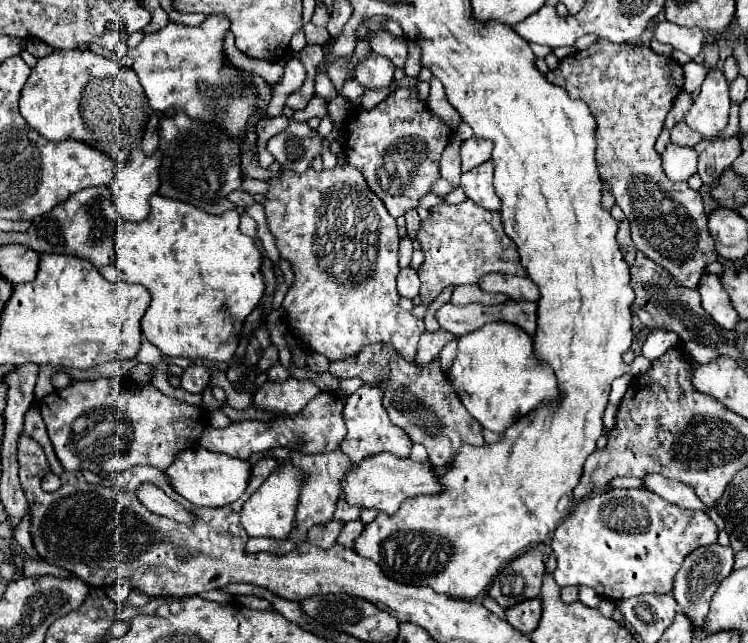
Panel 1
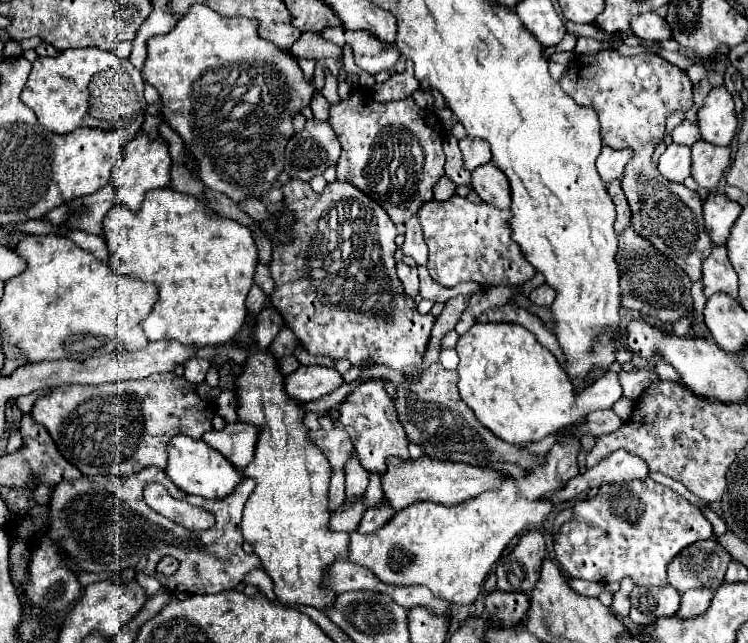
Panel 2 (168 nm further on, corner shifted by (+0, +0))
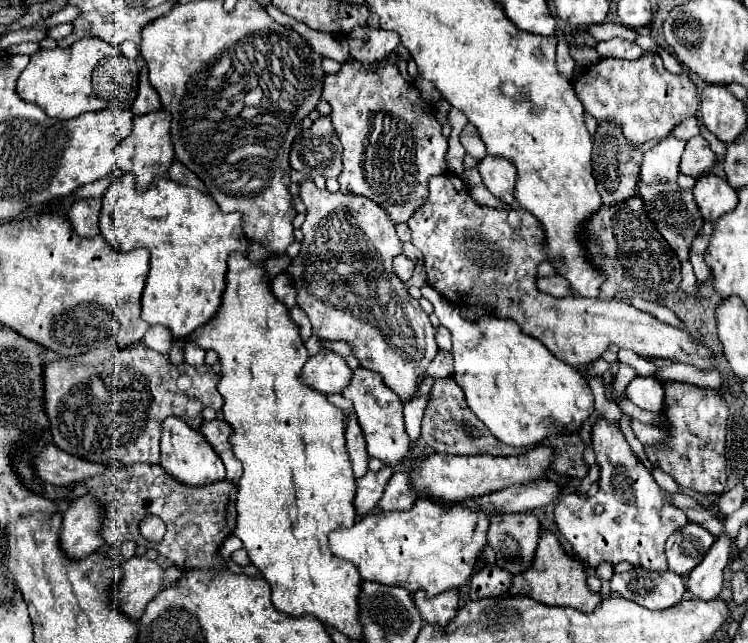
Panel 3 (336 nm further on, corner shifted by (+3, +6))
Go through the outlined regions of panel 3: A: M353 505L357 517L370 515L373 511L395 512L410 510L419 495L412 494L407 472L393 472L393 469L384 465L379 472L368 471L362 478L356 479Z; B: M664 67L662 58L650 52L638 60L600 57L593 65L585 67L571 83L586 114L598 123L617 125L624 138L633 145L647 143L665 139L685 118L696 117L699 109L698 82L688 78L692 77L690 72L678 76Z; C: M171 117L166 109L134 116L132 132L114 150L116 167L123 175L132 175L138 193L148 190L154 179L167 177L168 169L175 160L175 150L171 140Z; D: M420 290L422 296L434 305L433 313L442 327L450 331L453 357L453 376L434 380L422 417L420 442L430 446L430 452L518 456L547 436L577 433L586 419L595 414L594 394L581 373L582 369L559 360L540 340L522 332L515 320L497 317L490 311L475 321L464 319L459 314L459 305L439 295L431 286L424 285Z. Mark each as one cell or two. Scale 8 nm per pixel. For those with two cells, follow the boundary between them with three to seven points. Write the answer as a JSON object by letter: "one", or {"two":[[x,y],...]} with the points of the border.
{"A":{"two":[[393,472],[382,489],[379,500],[374,505],[375,510]]},"B":"one","C":"one","D":{"two":[[453,376],[464,394],[469,409],[499,441],[510,446],[529,448]]}}

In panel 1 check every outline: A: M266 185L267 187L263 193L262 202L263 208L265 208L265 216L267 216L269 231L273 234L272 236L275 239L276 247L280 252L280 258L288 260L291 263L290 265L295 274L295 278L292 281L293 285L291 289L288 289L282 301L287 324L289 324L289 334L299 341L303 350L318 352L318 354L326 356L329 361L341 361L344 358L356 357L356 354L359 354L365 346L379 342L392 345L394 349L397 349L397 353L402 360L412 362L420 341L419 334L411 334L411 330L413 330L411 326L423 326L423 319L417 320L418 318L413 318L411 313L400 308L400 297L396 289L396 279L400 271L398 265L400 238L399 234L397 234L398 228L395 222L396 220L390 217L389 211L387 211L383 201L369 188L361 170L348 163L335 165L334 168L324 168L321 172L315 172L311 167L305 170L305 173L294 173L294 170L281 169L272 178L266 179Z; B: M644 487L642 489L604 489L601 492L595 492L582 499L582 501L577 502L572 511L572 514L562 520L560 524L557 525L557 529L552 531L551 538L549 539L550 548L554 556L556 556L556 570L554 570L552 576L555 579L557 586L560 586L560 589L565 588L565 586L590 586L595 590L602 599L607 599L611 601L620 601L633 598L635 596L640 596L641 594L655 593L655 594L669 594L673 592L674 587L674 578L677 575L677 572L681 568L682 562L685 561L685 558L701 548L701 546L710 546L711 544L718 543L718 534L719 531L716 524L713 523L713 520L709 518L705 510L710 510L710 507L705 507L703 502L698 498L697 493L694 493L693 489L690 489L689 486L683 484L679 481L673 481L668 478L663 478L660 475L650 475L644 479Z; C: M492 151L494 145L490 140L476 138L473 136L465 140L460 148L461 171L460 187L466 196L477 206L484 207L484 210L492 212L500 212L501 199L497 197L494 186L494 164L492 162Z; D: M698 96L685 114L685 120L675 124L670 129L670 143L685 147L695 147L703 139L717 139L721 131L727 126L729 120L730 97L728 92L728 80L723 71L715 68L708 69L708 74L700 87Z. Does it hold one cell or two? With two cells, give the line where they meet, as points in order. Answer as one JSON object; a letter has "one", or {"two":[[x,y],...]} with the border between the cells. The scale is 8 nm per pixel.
{"A":"one","B":{"two":[[643,487],[654,491],[677,505],[701,509],[705,512]]},"C":{"two":[[491,160],[483,161],[462,173]]},"D":{"two":[[683,122],[694,131],[704,138]]}}

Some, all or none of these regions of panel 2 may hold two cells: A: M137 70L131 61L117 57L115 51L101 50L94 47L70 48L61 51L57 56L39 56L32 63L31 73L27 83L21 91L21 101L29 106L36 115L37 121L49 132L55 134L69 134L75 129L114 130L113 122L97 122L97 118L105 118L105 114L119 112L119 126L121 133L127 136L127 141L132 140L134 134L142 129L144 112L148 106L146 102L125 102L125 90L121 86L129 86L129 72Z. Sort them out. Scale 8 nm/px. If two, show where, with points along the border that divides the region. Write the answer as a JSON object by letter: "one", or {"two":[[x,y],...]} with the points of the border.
{"A":"one"}

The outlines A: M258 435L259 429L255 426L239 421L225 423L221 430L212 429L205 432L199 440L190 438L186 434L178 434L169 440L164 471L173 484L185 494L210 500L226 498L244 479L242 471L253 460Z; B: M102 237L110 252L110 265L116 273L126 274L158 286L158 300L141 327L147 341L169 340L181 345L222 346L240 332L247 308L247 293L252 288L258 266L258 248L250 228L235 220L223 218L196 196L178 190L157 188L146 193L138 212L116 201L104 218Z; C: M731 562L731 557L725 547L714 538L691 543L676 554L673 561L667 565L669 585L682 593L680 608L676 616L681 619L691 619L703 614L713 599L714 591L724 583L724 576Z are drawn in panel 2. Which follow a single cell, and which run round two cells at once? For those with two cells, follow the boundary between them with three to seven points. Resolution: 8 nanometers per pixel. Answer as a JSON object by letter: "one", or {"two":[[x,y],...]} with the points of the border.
{"A":{"two":[[201,441],[216,449],[241,473]]},"B":"one","C":{"two":[[714,590],[709,585],[704,585],[687,589],[682,593]]}}

